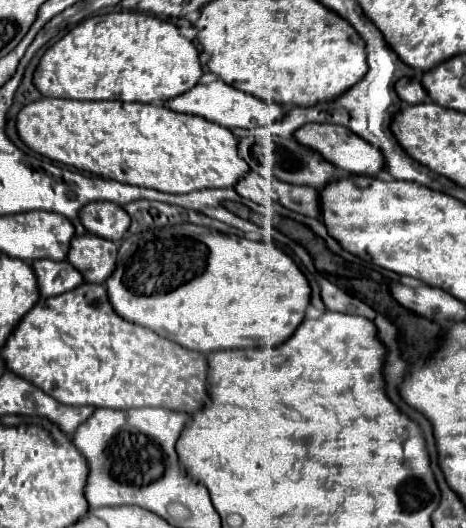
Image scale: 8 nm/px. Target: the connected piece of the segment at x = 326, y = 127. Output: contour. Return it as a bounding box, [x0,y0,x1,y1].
[294,123,384,177]

